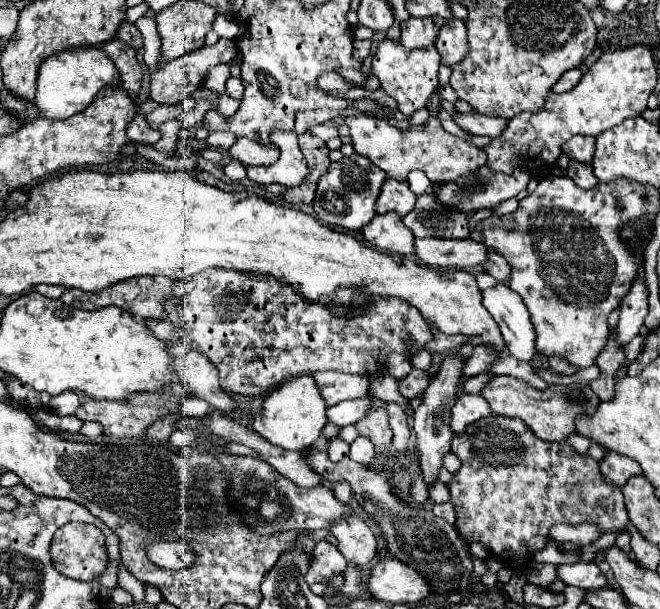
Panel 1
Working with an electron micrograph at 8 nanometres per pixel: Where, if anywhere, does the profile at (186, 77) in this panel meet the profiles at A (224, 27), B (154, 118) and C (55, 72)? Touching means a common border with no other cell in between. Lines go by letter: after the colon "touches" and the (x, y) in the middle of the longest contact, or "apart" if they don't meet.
A: touches (227, 37)
B: touches (170, 103)
C: apart

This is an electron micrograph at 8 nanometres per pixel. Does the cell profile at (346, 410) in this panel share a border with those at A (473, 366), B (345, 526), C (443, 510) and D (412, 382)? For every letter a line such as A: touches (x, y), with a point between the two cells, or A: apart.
A: apart
B: apart
C: apart
D: apart

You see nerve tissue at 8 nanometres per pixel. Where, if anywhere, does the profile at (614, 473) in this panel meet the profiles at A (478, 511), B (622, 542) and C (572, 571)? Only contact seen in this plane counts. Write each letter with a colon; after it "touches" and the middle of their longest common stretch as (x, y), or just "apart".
A: touches (605, 479)
B: apart
C: apart

